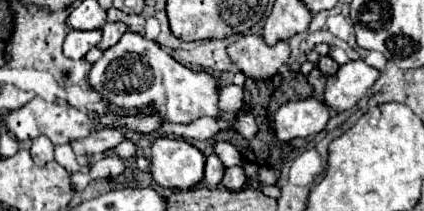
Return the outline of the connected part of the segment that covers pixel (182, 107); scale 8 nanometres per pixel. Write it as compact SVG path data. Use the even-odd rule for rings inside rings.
M127 32L121 36L121 40L107 48L103 52L103 58L97 60L89 72L89 84L91 88L95 88L97 92L101 92L109 104L119 106L119 108L139 108L145 104L153 104L155 112L159 118L167 120L167 122L181 122L187 124L199 116L219 116L219 108L217 108L217 80L207 74L207 72L193 72L185 66L181 66L175 58L171 58L157 42L145 38L143 34L135 34L135 32Z

